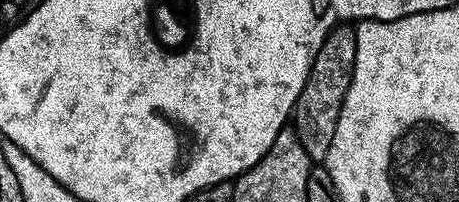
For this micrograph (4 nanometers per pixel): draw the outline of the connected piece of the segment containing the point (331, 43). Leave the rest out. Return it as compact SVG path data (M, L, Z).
M338 25L323 41L323 49L315 53L311 73L299 93L291 116L291 130L297 134L310 160L324 161L327 149L335 137L335 125L355 69L355 41L357 32L352 26Z

